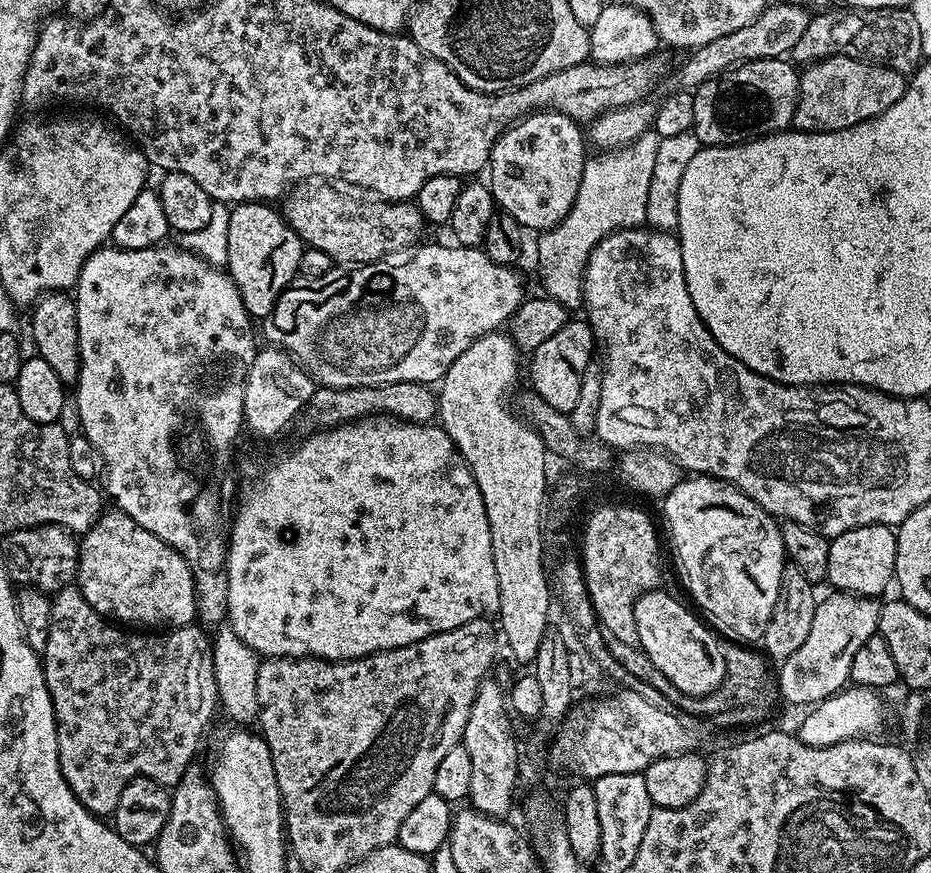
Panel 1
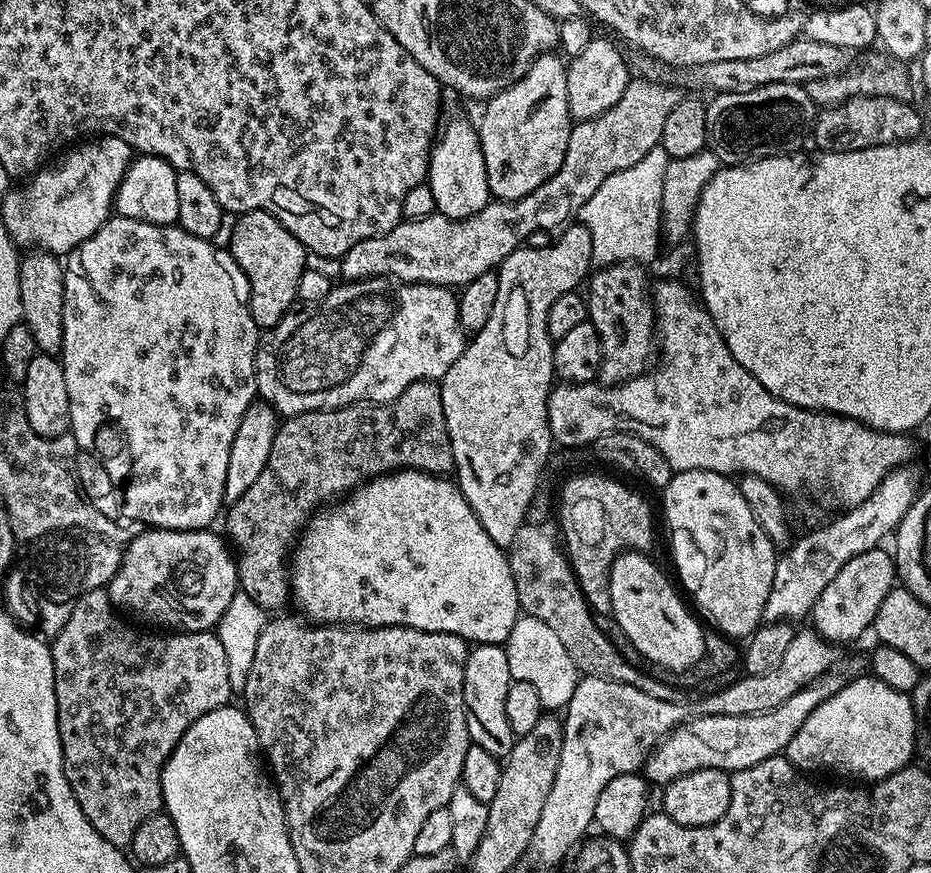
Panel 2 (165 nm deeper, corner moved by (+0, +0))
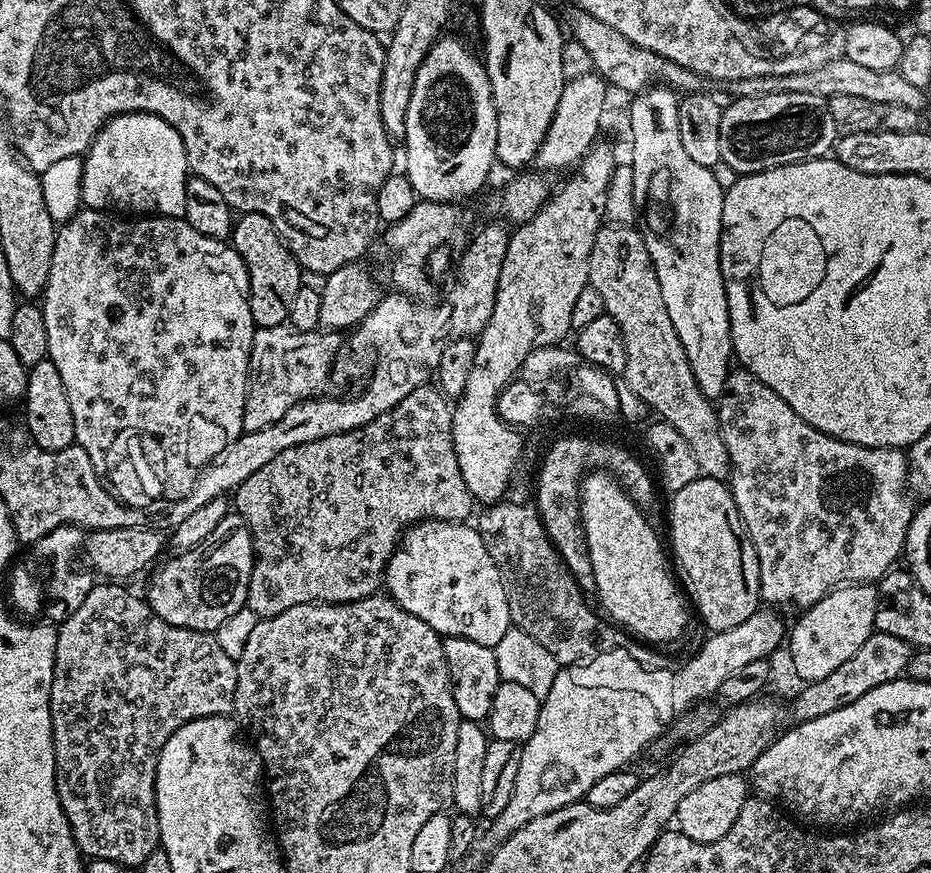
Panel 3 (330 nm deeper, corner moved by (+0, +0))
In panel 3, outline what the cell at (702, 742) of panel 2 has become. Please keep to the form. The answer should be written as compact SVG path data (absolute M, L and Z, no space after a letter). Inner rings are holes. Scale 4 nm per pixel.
M873 631L872 636L866 638L866 642L862 642L860 649L854 653L854 658L842 662L842 666L838 666L838 670L833 670L831 674L826 674L826 678L813 680L801 687L804 689L792 700L792 716L796 719L793 721L797 725L802 725L814 718L822 718L822 714L831 714L834 710L842 710L842 706L850 706L850 702L858 702L858 698L862 698L862 694L874 690L874 686L886 686L886 682L901 679L907 673L913 651L912 645L902 642L902 638L894 638L894 634Z

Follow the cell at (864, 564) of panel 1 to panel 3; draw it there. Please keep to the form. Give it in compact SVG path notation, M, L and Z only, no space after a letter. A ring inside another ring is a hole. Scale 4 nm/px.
M871 583L845 584L827 592L817 604L801 611L800 621L791 625L786 636L786 649L792 659L792 668L800 682L811 682L826 678L838 670L842 662L854 658L862 642L870 638L876 627L876 598L878 592Z

